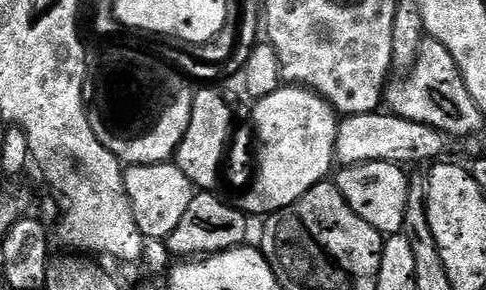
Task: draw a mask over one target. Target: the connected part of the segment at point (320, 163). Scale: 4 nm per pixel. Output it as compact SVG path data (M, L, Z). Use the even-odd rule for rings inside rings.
M283 86L257 101L258 132L262 132L262 180L246 196L247 217L265 218L273 212L292 206L312 186L323 183L336 164L334 147L338 133L339 113L323 96L301 86Z

